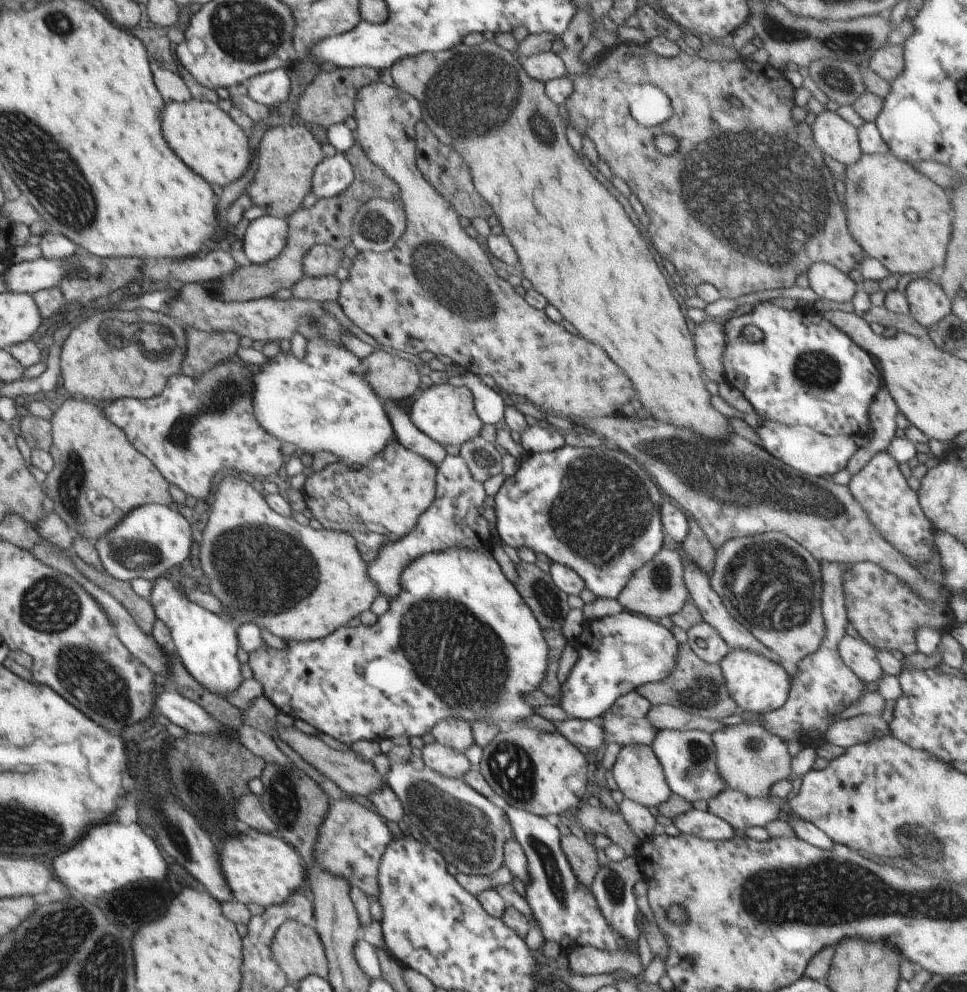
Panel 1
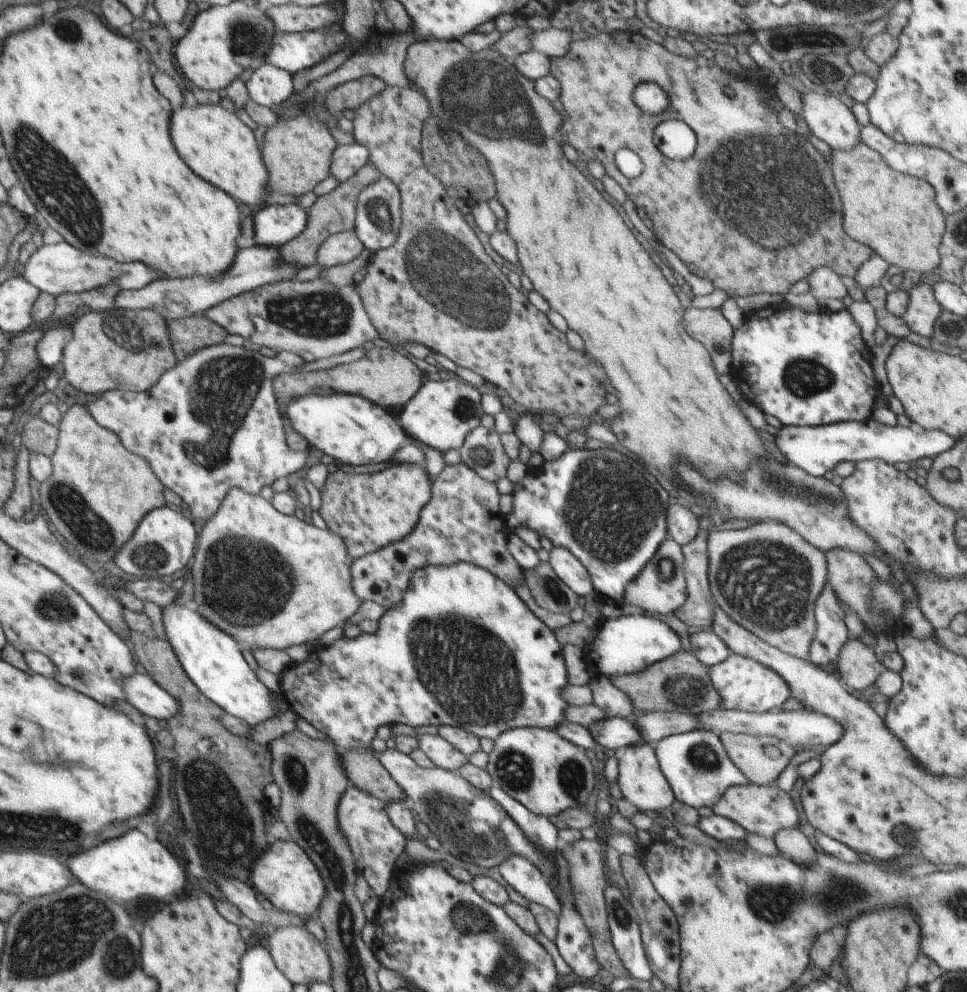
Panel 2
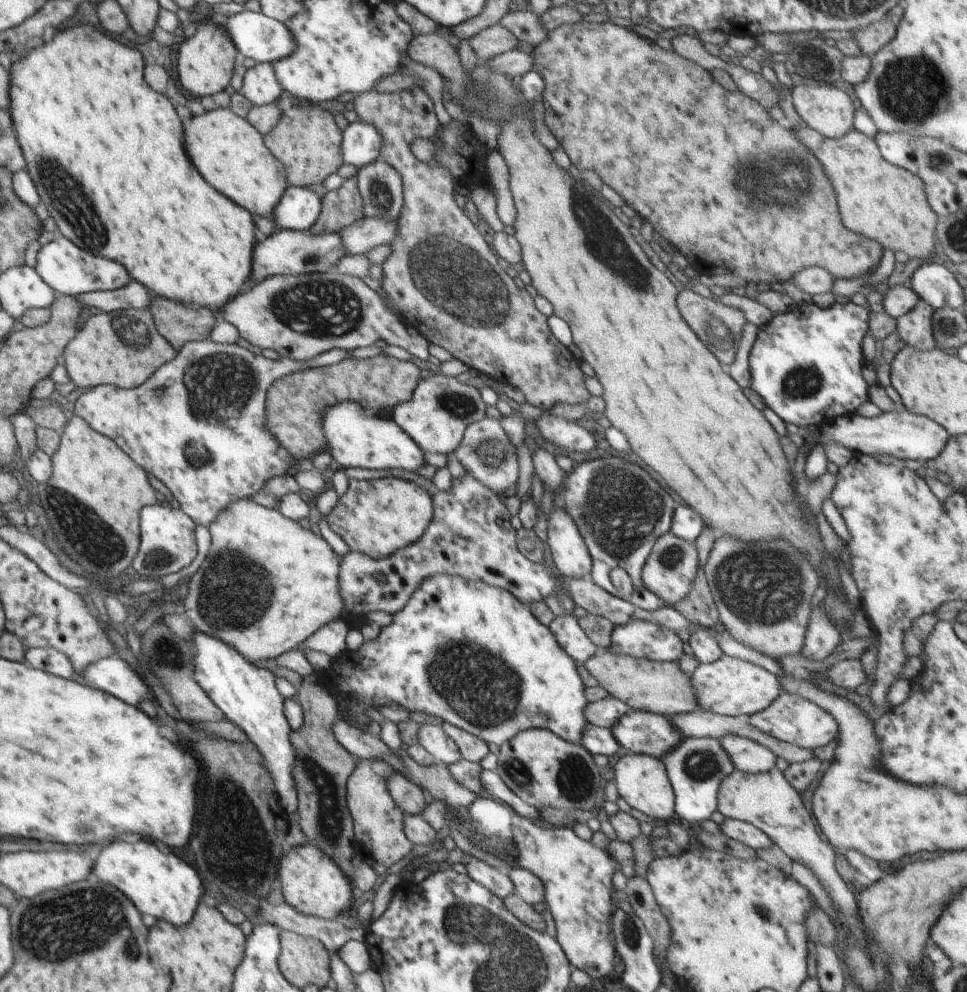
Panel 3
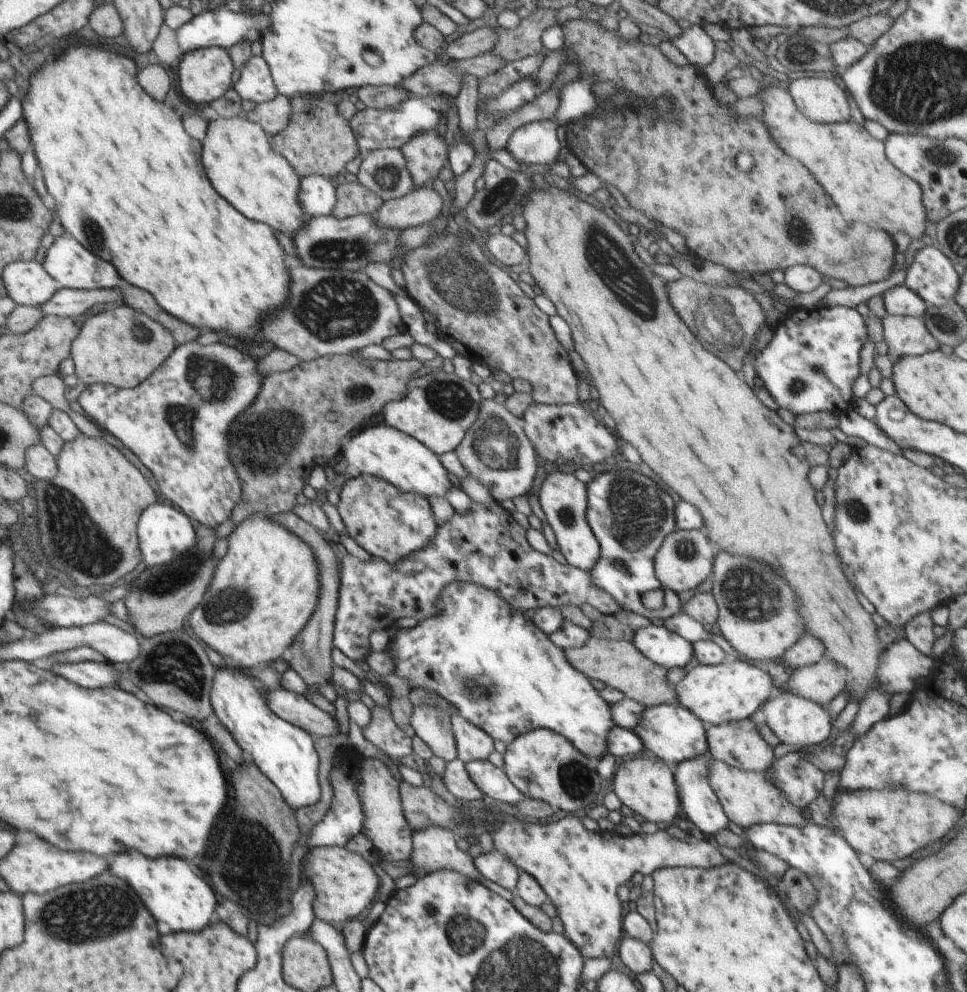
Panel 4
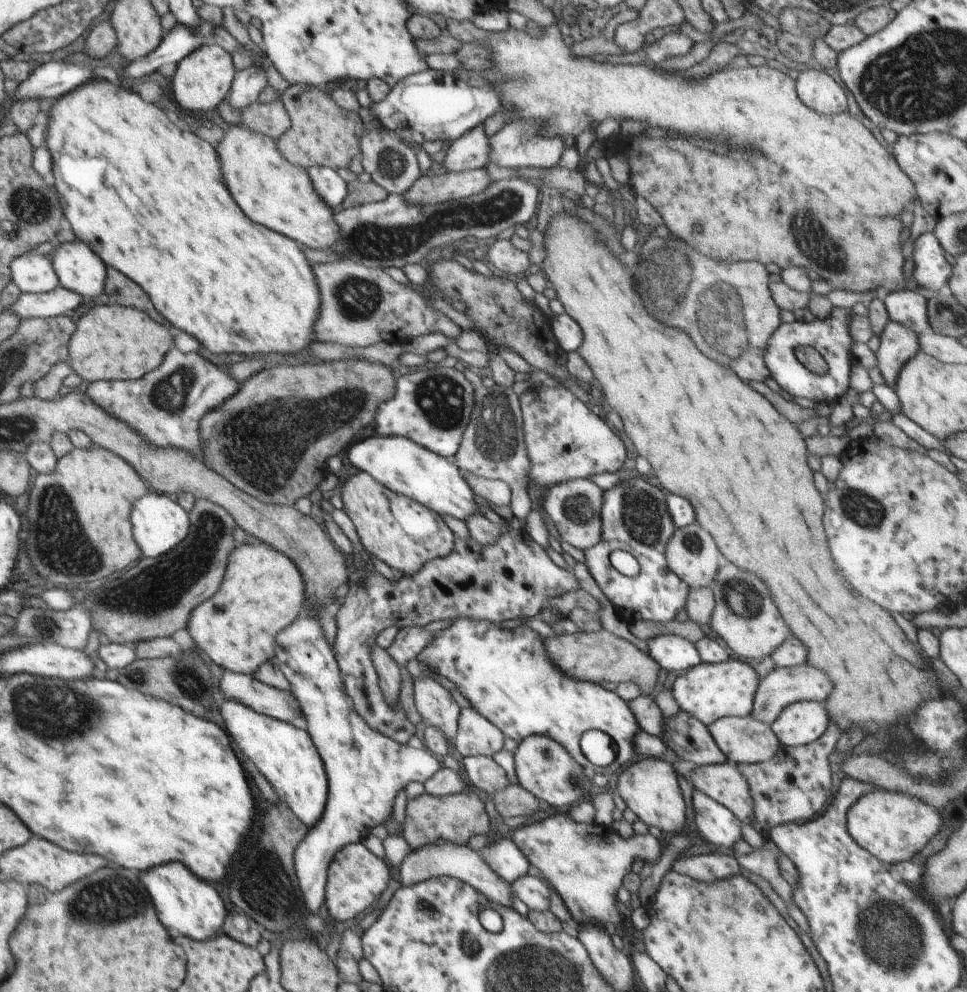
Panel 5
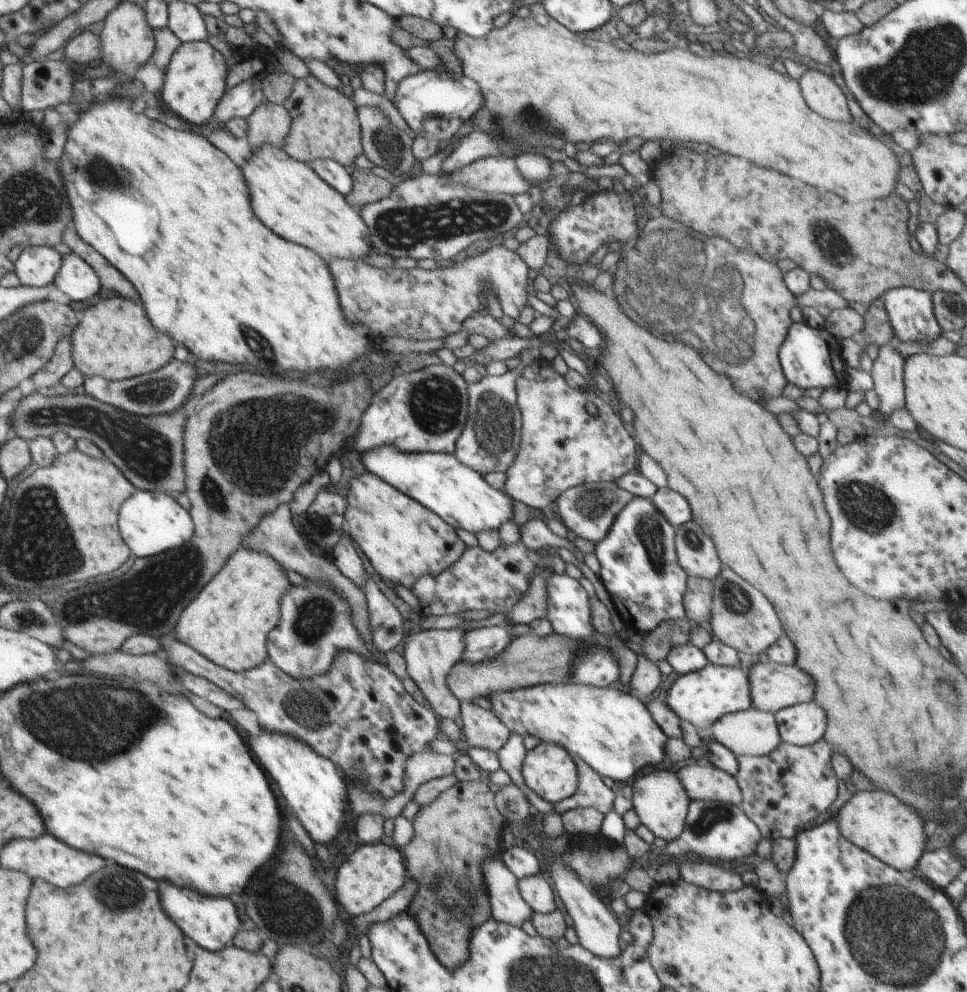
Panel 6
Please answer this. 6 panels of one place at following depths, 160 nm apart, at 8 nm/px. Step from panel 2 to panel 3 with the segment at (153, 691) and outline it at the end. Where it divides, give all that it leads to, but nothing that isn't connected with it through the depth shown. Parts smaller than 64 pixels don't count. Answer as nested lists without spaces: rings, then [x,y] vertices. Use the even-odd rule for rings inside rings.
[[[119,656],[100,659],[78,674],[83,675],[88,684],[137,709],[142,700],[153,703],[156,699],[144,675],[134,671],[132,666]]]

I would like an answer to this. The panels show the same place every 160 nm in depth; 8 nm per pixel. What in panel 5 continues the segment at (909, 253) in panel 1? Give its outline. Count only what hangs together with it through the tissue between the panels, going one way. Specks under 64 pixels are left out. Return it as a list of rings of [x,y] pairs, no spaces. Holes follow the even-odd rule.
[[[558,24],[542,28],[542,32],[538,37],[533,37],[527,32],[527,30],[519,31],[509,28],[507,31],[486,32],[484,38],[486,38],[486,42],[488,42],[490,48],[492,48],[492,61],[495,64],[495,67],[492,70],[495,72],[501,72],[504,76],[512,78],[512,80],[497,84],[494,87],[501,94],[503,109],[514,108],[514,110],[516,110],[516,116],[513,120],[542,119],[545,122],[545,127],[541,130],[542,136],[553,137],[560,135],[562,138],[567,138],[568,136],[576,138],[579,134],[582,134],[586,128],[590,128],[592,122],[602,122],[602,120],[606,120],[608,116],[614,116],[614,118],[628,118],[628,120],[630,120],[630,118],[632,118],[632,120],[650,120],[650,122],[654,122],[654,124],[658,124],[658,126],[668,126],[668,130],[678,130],[680,134],[686,134],[686,136],[712,138],[712,140],[718,140],[718,142],[728,140],[730,144],[736,144],[736,146],[748,146],[748,144],[752,144],[752,146],[760,148],[764,154],[770,154],[778,164],[782,164],[784,170],[794,172],[794,174],[796,174],[802,182],[806,182],[808,186],[816,186],[816,188],[822,190],[822,192],[828,192],[828,190],[830,190],[830,200],[832,200],[842,212],[852,214],[852,216],[854,216],[854,214],[862,214],[862,216],[898,216],[900,212],[904,212],[906,209],[911,210],[913,201],[917,197],[914,183],[910,180],[910,177],[907,174],[904,174],[904,171],[900,166],[898,166],[893,154],[890,154],[888,148],[885,148],[880,144],[880,142],[874,137],[874,134],[872,134],[872,132],[864,126],[860,120],[852,117],[849,112],[826,116],[816,114],[814,110],[806,108],[804,103],[798,98],[795,80],[778,69],[768,67],[768,65],[757,67],[750,65],[748,68],[742,69],[731,69],[726,67],[722,72],[713,73],[708,80],[702,80],[702,82],[690,82],[690,80],[684,80],[681,75],[680,78],[676,78],[676,75],[666,76],[666,74],[662,74],[662,72],[665,71],[660,71],[657,66],[655,68],[658,72],[654,69],[651,70],[650,68],[647,68],[642,63],[634,64],[634,66],[614,66],[612,63],[596,64],[596,62],[591,60],[592,57],[588,57],[586,60],[584,60],[584,58],[582,58],[582,60],[580,60],[580,58],[573,58],[572,54],[570,54],[571,47],[568,48],[568,44],[566,42],[564,43]]]

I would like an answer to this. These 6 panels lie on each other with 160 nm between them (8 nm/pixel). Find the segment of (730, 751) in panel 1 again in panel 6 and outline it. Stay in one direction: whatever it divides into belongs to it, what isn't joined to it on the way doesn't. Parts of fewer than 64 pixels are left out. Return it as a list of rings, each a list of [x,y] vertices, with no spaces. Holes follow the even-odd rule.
[[[752,708],[721,716],[711,726],[710,736],[723,744],[736,758],[742,756],[767,757],[782,742],[775,713]]]

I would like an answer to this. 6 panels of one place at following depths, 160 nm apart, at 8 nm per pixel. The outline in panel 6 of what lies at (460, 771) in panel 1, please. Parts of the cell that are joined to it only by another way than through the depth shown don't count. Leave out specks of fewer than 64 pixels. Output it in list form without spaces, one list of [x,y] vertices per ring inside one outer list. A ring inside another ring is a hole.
[[[460,628],[421,630],[406,638],[404,660],[407,671],[415,685],[421,690],[430,707],[439,719],[450,719],[460,724],[461,704],[458,698],[451,693],[447,685],[447,676],[454,665],[461,660],[465,647],[463,643],[465,632]]]

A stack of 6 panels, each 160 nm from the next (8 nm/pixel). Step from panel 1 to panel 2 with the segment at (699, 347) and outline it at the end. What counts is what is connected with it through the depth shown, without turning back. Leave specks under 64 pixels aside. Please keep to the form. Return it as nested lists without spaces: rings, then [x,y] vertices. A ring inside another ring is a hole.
[[[720,308],[685,310],[682,324],[687,333],[708,348],[718,374],[733,374],[732,338],[735,334]]]

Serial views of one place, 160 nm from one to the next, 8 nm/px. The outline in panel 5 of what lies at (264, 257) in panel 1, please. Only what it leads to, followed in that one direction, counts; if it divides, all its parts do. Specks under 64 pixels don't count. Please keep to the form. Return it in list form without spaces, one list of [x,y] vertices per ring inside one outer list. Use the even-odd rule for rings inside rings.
[[[314,165],[307,168],[307,173],[313,182],[313,187],[317,190],[318,196],[334,213],[341,210],[348,194],[348,186],[336,170],[328,166]]]

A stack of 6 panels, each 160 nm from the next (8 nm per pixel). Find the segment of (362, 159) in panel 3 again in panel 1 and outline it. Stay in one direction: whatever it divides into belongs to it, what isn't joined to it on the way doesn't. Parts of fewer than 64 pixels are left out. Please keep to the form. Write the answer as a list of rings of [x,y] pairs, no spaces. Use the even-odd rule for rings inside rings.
[[[344,153],[324,158],[312,178],[311,193],[318,198],[333,198],[345,192],[354,182],[355,173]]]

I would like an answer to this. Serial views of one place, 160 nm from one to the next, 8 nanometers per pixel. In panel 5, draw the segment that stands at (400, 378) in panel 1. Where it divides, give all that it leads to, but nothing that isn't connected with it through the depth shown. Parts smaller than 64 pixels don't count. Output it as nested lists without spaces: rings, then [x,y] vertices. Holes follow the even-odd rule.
[[[363,358],[262,370],[242,382],[239,391],[221,407],[202,417],[203,462],[236,488],[266,504],[294,507],[299,498],[308,497],[325,479],[329,473],[328,459],[340,454],[340,450],[354,442],[356,434],[374,424],[378,405],[394,396],[396,383],[390,366]],[[197,499],[195,502],[194,508],[189,512],[190,519],[190,530],[186,535],[186,538],[178,545],[175,546],[172,550],[169,550],[167,553],[164,553],[161,557],[144,557],[141,558],[138,564],[134,564],[133,568],[130,570],[124,570],[120,572],[120,578],[114,578],[114,580],[108,580],[102,586],[93,589],[88,592],[86,600],[77,600],[76,603],[85,602],[85,605],[88,607],[88,610],[91,612],[93,629],[100,630],[102,642],[112,642],[118,643],[121,645],[135,646],[136,643],[159,639],[160,637],[171,637],[174,632],[180,630],[180,628],[187,628],[189,621],[189,616],[191,612],[199,605],[202,604],[205,600],[212,598],[216,590],[219,589],[220,583],[224,578],[225,568],[227,567],[227,562],[229,561],[229,554],[234,550],[234,547],[238,545],[234,538],[232,537],[232,531],[234,527],[237,526],[236,521],[233,516],[230,516],[230,513],[227,510],[224,510],[219,504],[214,504],[214,502],[207,501],[206,499]]]

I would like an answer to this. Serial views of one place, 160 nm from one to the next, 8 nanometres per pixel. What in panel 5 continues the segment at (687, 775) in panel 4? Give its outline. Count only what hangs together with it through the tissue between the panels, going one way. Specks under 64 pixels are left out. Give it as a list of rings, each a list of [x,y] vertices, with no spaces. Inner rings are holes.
[[[696,788],[693,789],[692,804],[692,824],[697,826],[700,838],[706,843],[732,849],[734,843],[742,839],[741,820],[738,820],[726,806]]]

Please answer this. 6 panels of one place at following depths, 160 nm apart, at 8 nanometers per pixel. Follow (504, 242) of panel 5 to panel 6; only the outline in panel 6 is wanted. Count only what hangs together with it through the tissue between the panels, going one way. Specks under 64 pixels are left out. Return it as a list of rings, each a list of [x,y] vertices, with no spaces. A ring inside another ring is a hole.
[[[504,245],[489,247],[479,256],[466,258],[464,262],[445,263],[436,272],[420,269],[396,269],[394,267],[378,268],[368,265],[360,259],[339,259],[332,257],[327,263],[334,284],[338,286],[338,298],[344,318],[352,325],[365,326],[375,337],[402,337],[415,341],[433,341],[445,339],[458,333],[466,318],[479,307],[478,294],[482,286],[490,287],[492,293],[500,302],[503,313],[516,320],[520,311],[528,305],[528,269],[517,251],[512,251]]]

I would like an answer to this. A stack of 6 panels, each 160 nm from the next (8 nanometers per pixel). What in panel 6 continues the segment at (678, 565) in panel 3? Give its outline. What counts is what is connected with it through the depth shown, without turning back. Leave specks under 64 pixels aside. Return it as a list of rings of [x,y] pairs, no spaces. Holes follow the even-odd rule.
[[[694,522],[676,528],[675,551],[678,564],[688,577],[714,580],[720,574],[716,546]]]

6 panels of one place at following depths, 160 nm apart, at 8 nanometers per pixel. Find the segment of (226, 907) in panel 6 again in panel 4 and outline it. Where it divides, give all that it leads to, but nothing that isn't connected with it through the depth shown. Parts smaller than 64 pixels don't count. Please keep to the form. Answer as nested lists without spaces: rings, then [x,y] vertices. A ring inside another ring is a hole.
[[[130,850],[118,854],[110,864],[110,872],[126,880],[142,898],[142,904],[158,920],[172,928],[172,932],[198,932],[215,920],[216,896],[208,882],[192,872],[190,864],[180,858],[146,858]]]

